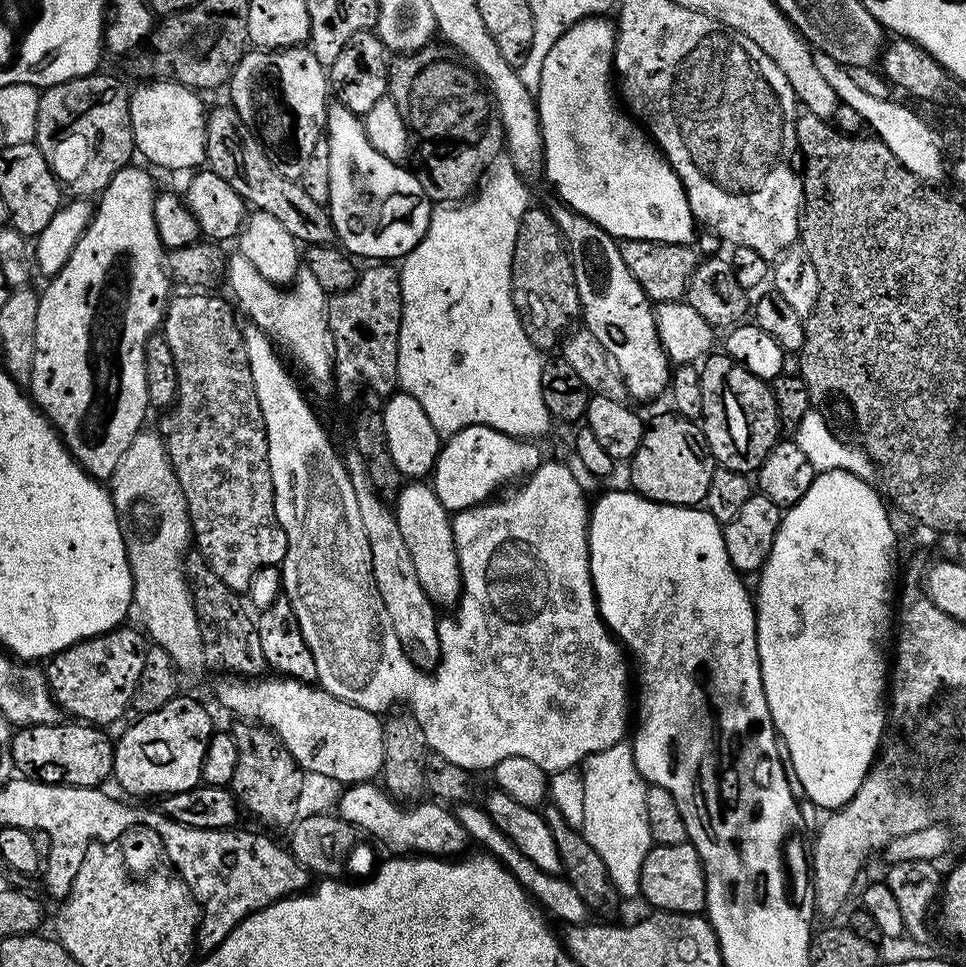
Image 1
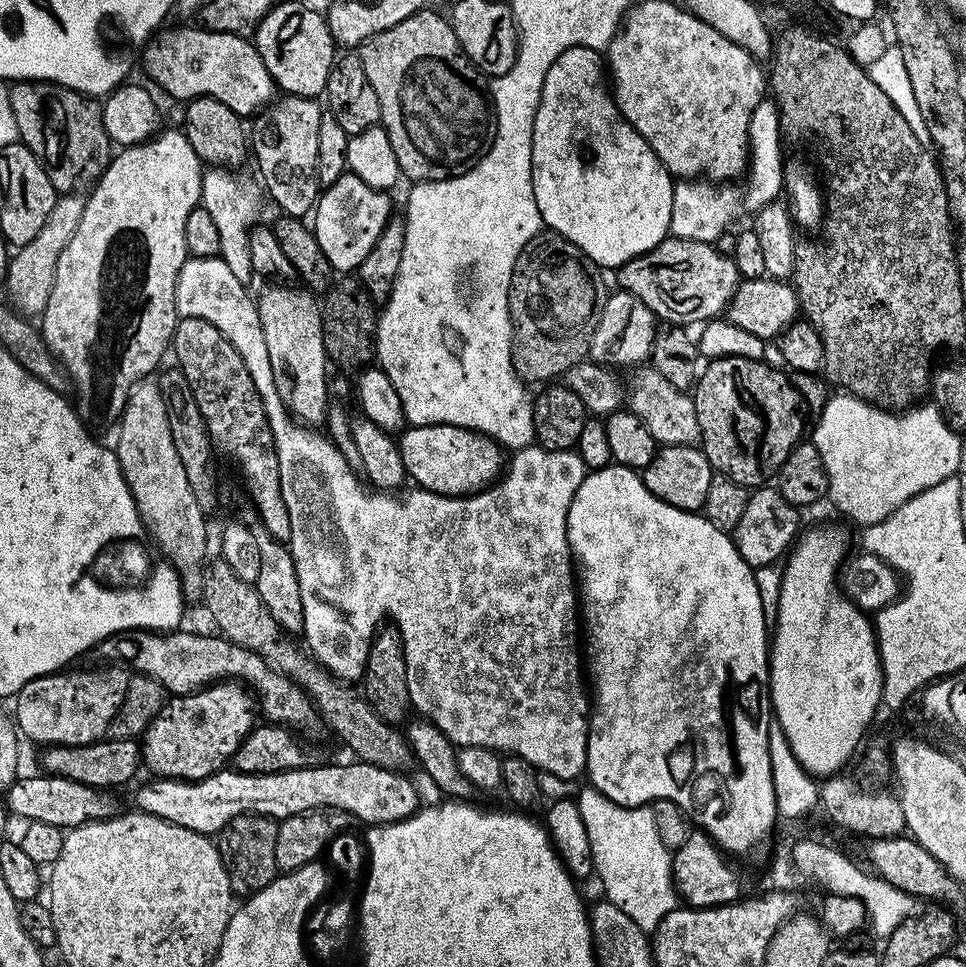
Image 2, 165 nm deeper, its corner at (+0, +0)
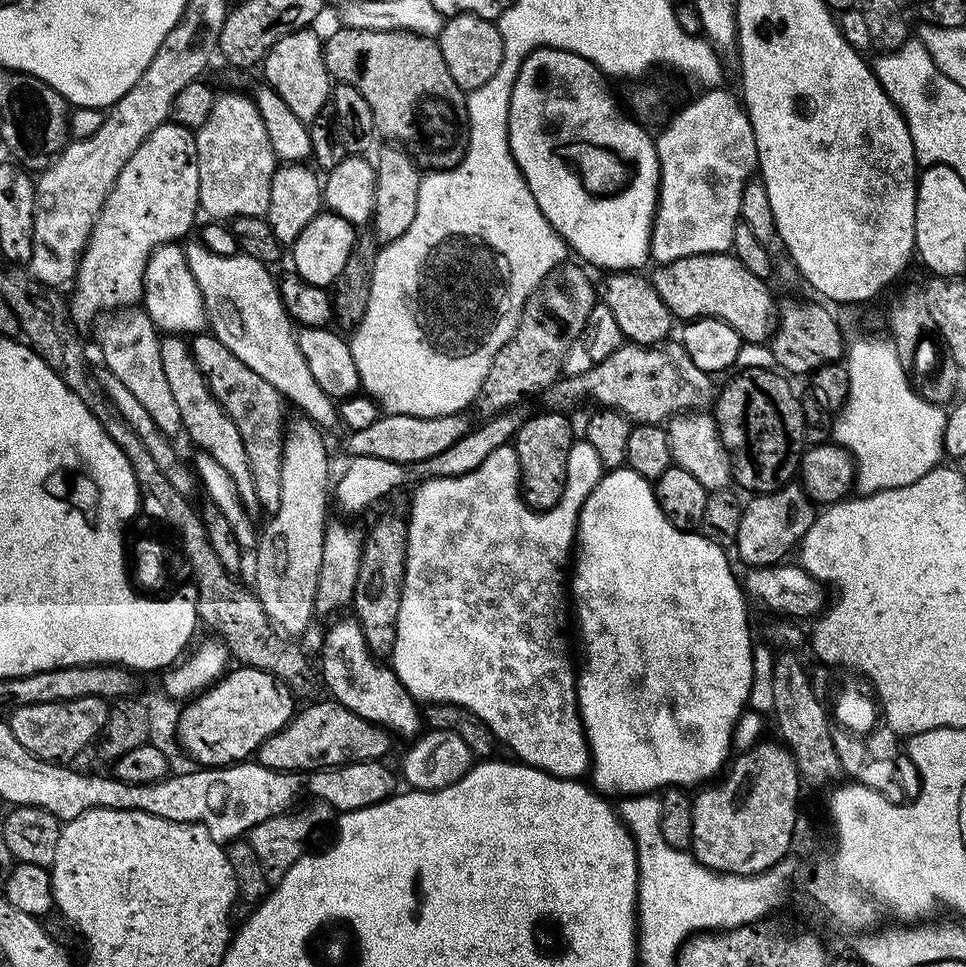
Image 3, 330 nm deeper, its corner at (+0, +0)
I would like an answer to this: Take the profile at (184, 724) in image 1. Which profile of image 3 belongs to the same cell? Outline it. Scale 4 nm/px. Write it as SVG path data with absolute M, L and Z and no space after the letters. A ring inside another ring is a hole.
M233 667L212 687L181 707L184 709L176 720L176 736L189 758L205 768L222 768L247 761L267 736L292 721L298 708L292 692L288 683L266 670Z

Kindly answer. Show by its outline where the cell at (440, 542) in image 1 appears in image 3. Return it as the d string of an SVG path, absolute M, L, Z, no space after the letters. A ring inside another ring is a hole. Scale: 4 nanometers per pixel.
M199 242L187 245L184 253L194 274L194 282L198 282L198 290L204 299L204 311L212 335L220 339L222 346L226 346L226 350L230 350L234 358L246 362L246 366L250 366L254 374L266 378L266 382L277 388L285 401L292 403L293 400L304 411L301 413L316 423L317 428L329 430L328 428L338 424L337 401L333 400L330 394L326 394L326 390L318 384L314 374L310 372L310 366L306 364L306 358L302 356L302 350L296 341L297 329L294 327L294 321L288 316L288 311L284 309L277 277L272 277L273 269L258 262L258 258L250 258L243 254L219 256L206 250Z

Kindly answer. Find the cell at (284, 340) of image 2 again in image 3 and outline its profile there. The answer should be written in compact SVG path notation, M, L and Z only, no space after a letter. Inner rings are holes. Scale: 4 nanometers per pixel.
M300 418L287 425L284 433L284 454L282 456L282 486L278 494L278 510L271 513L267 517L268 525L262 528L258 536L258 543L254 549L256 555L256 584L254 583L254 591L256 597L262 602L262 610L266 610L266 614L270 618L273 629L279 630L281 633L287 634L289 637L296 638L299 632L304 632L308 628L308 623L311 622L312 616L316 612L316 591L318 590L318 574L322 570L322 546L324 545L324 529L330 523L328 517L328 500L330 504L330 480L328 484L328 448L324 445L325 433L317 428L313 420Z

